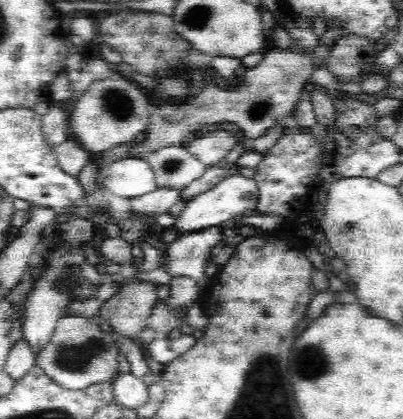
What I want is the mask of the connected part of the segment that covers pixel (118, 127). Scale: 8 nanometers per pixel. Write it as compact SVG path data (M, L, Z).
M119 75L115 78L95 80L71 106L70 137L96 155L112 147L121 146L135 140L139 133L148 128L152 111L151 99L147 92L130 78Z

